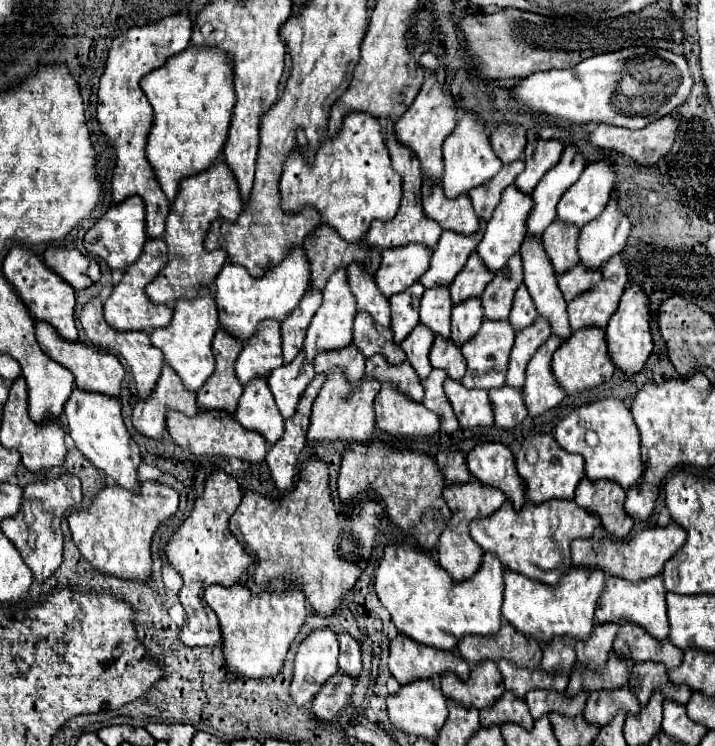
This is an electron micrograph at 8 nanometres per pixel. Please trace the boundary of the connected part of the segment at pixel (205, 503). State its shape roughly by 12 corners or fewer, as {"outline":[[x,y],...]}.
{"outline":[[224,471],[166,545],[184,581],[178,597],[188,647],[218,645],[218,617],[202,599],[238,583],[254,563],[228,529],[242,491]]}

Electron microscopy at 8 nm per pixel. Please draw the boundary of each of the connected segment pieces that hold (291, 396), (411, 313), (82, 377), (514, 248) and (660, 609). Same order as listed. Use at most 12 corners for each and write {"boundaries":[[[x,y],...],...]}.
{"boundaries":[[[300,351],[274,369],[268,385],[284,419],[316,375]],[[416,281],[390,297],[394,341],[402,343],[420,321],[424,285]],[[46,321],[36,339],[72,371],[78,389],[120,395],[124,367],[114,353],[62,341]],[[514,185],[488,221],[476,249],[500,271],[526,237],[532,197]],[[608,577],[596,621],[668,637],[662,579]]]}

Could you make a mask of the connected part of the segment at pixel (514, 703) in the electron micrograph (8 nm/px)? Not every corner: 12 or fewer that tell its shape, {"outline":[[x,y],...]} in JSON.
{"outline":[[504,695],[480,711],[480,723],[514,721],[532,729],[534,719],[524,699]]}

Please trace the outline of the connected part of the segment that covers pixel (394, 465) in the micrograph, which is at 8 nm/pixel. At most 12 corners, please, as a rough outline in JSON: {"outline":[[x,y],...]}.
{"outline":[[384,441],[348,445],[338,493],[378,493],[424,549],[450,509],[432,457]]}

